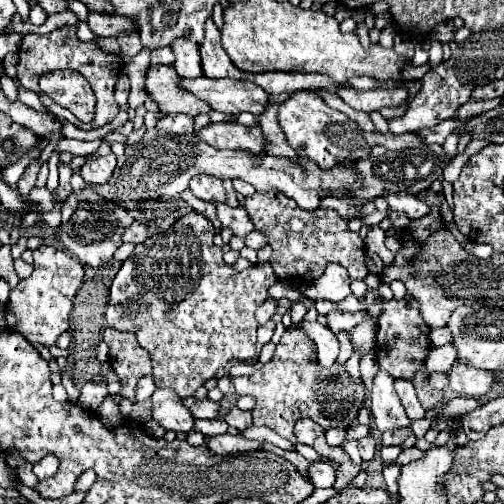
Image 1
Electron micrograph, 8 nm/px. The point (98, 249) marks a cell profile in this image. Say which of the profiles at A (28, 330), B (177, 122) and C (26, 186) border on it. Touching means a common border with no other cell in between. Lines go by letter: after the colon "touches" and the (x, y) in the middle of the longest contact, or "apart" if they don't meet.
A: touches (74, 256)
B: apart
C: apart

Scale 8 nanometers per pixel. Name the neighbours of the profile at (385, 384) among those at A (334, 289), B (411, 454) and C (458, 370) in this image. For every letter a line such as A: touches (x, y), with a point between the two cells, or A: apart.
A: apart
B: apart
C: apart

